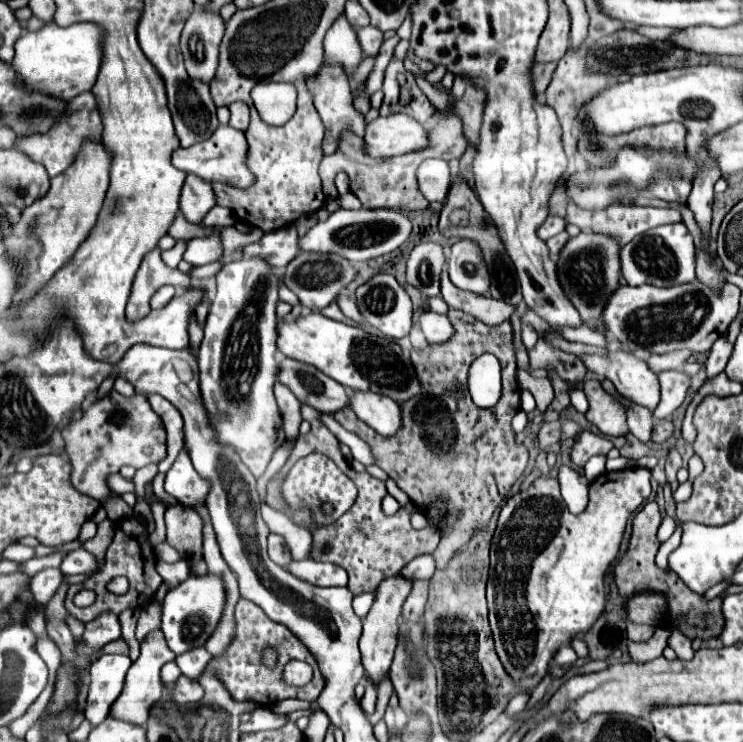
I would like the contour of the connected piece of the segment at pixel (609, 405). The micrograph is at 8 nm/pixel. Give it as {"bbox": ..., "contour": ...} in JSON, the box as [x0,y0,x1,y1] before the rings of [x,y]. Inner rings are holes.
{"bbox":[584,378,628,436],"contour":[[[596,378],[584,380],[584,392],[590,402],[586,418],[606,436],[626,436],[628,426],[624,406],[606,394]]]}

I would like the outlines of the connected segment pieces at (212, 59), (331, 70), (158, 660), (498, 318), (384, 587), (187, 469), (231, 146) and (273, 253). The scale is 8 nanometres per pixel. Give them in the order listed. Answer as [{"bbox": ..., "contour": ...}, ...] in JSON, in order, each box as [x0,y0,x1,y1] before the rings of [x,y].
[{"bbox":[180,8,224,82],"contour":[[[194,8],[182,30],[180,48],[190,78],[210,82],[218,68],[218,46],[224,36],[224,22],[218,12]]]},{"bbox":[308,64,366,156],"contour":[[[324,64],[322,70],[320,70],[320,74],[318,74],[314,80],[308,82],[308,86],[310,86],[312,94],[314,94],[314,106],[316,106],[320,118],[322,118],[322,122],[324,122],[324,128],[326,128],[326,136],[324,136],[324,140],[322,140],[322,152],[324,152],[324,156],[328,156],[328,154],[332,154],[332,152],[336,150],[340,132],[342,132],[344,128],[354,130],[356,135],[360,137],[364,136],[366,125],[365,115],[360,114],[360,112],[354,108],[354,104],[352,104],[352,90],[350,90],[350,86],[348,86],[346,82],[342,82],[342,80],[348,80],[348,76],[344,74],[344,70],[342,70],[340,66],[328,66],[328,64]]]},{"bbox":[110,628,176,724],"contour":[[[160,628],[146,634],[146,638],[140,642],[140,656],[138,656],[136,662],[132,662],[132,666],[126,674],[124,690],[110,708],[112,716],[126,720],[126,722],[132,722],[132,724],[146,724],[150,706],[154,702],[158,702],[162,698],[162,692],[164,692],[164,684],[160,680],[160,668],[174,658],[176,658],[176,654],[166,646],[166,640],[164,640],[164,634],[160,632]]]},{"bbox":[442,270,516,324],"contour":[[[448,270],[442,272],[442,296],[450,308],[468,312],[470,316],[476,316],[478,320],[486,324],[502,324],[504,320],[510,320],[512,314],[516,312],[516,306],[512,304],[498,302],[490,296],[470,294],[470,292],[456,288],[448,278]]]},{"bbox":[360,572,412,686],"contour":[[[400,572],[390,576],[390,578],[384,578],[376,588],[376,598],[374,598],[374,604],[372,604],[370,612],[362,620],[362,626],[364,626],[364,632],[362,632],[362,638],[360,638],[362,664],[364,664],[364,670],[366,670],[366,676],[372,678],[372,682],[376,686],[388,674],[388,668],[392,664],[394,650],[396,650],[396,644],[398,644],[398,618],[400,618],[402,604],[408,598],[410,590],[412,590],[412,580],[404,578]]]},{"bbox":[166,448,212,508],"contour":[[[182,448],[178,452],[176,462],[166,472],[166,492],[174,496],[184,508],[200,508],[206,506],[206,496],[212,488],[212,482],[202,478],[190,462],[188,450]]]},{"bbox":[172,126,254,188],"contour":[[[218,126],[218,130],[208,140],[194,144],[190,148],[178,148],[172,156],[172,164],[178,170],[192,172],[208,182],[224,182],[230,186],[248,188],[250,184],[254,184],[254,174],[250,172],[246,158],[248,158],[248,142],[244,138],[244,132],[232,126]]]},{"bbox":[244,224,300,266],"contour":[[[287,224],[264,234],[262,240],[244,248],[244,256],[264,256],[272,266],[288,266],[300,252],[298,233],[293,224]]]}]

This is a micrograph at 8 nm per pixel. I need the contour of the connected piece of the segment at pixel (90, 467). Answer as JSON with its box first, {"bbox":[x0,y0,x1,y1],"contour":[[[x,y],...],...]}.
{"bbox":[62,390,166,502],"contour":[[[114,390],[104,398],[94,402],[84,414],[70,422],[62,430],[66,440],[66,454],[72,462],[72,484],[86,496],[104,502],[104,496],[116,496],[108,488],[108,476],[120,472],[122,466],[142,468],[148,464],[158,464],[166,458],[166,432],[160,416],[152,410],[146,396],[120,396]]]}

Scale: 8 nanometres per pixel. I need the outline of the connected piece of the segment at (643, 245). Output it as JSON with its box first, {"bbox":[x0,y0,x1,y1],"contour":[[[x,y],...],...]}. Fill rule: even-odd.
{"bbox":[620,222,696,286],"contour":[[[684,222],[656,226],[640,236],[636,236],[630,244],[620,250],[620,266],[622,276],[628,286],[674,286],[688,284],[696,280],[694,274],[694,240]]]}

